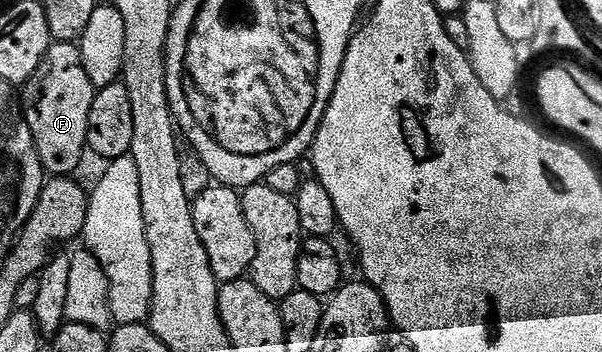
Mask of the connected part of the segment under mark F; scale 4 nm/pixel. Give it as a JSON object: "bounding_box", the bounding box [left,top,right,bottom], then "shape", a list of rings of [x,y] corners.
{"bounding_box":[23,42,96,176],"shape":[[[69,42],[52,45],[23,93],[30,102],[25,120],[35,131],[42,167],[53,176],[72,175],[81,157],[87,154],[90,110],[96,94],[81,62],[80,49]]]}

